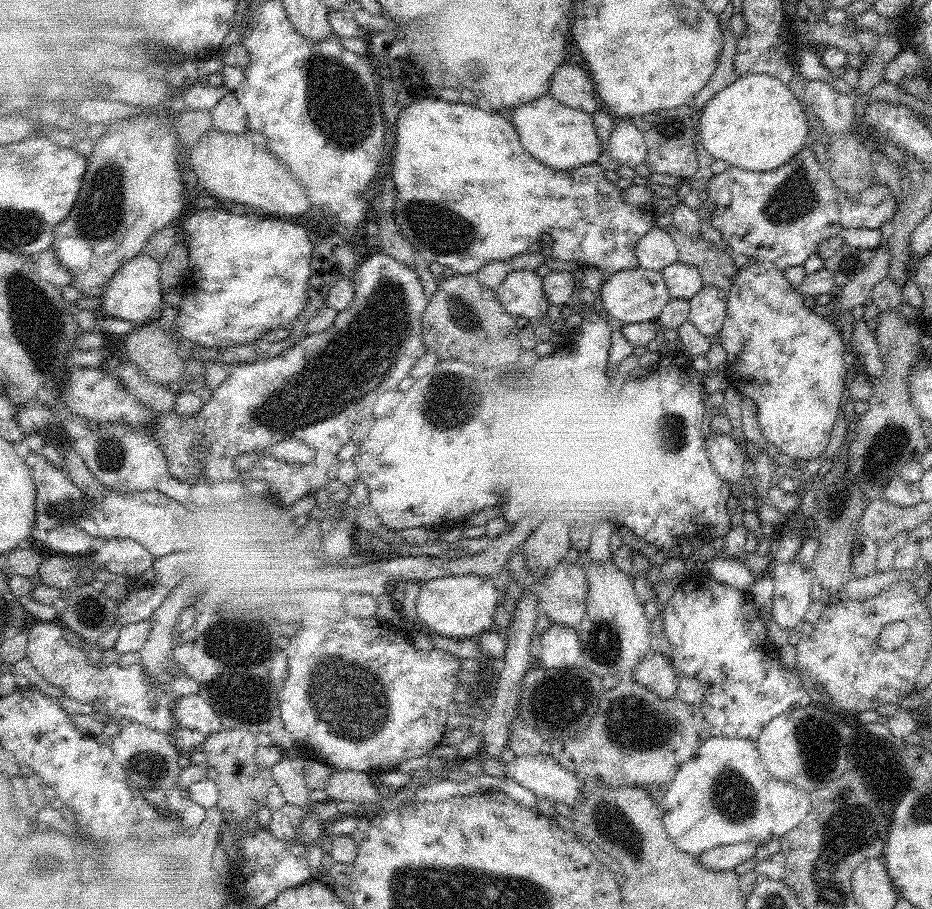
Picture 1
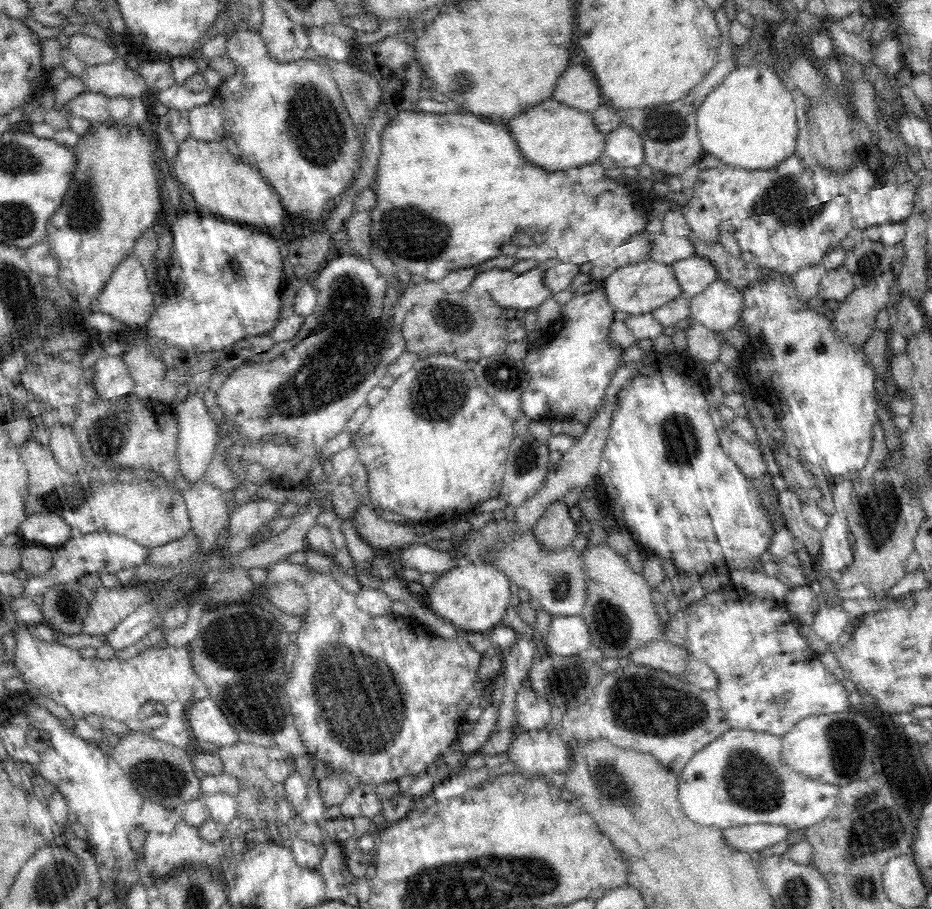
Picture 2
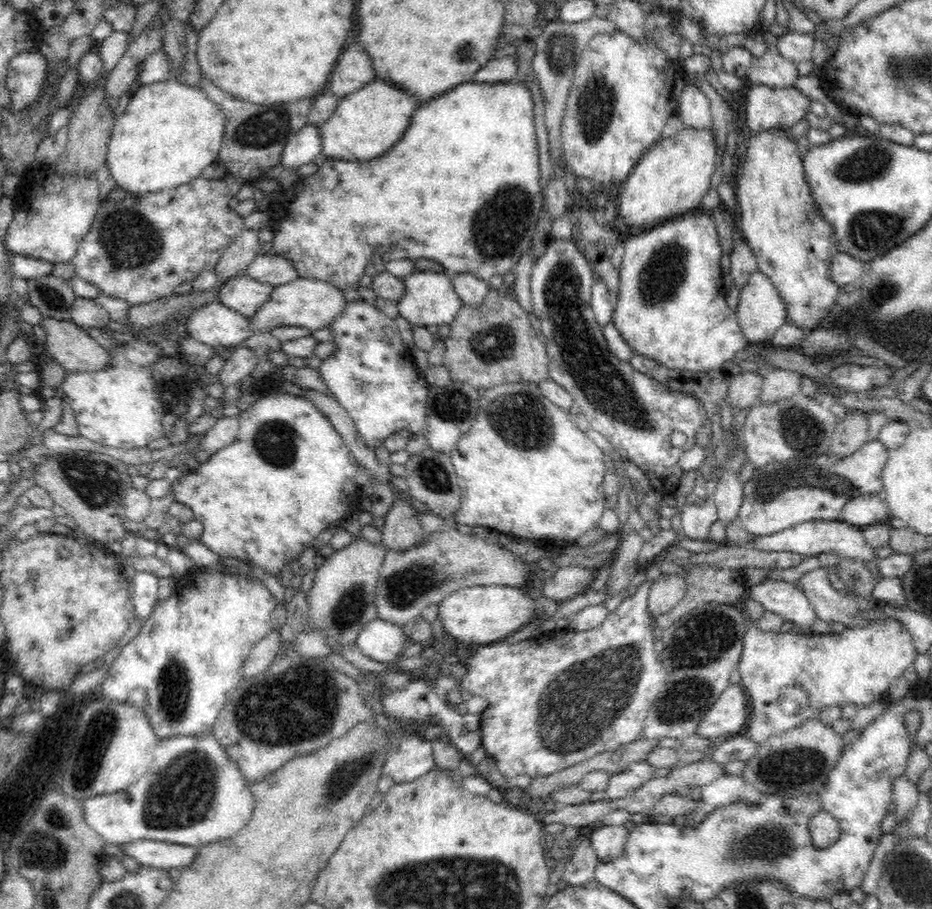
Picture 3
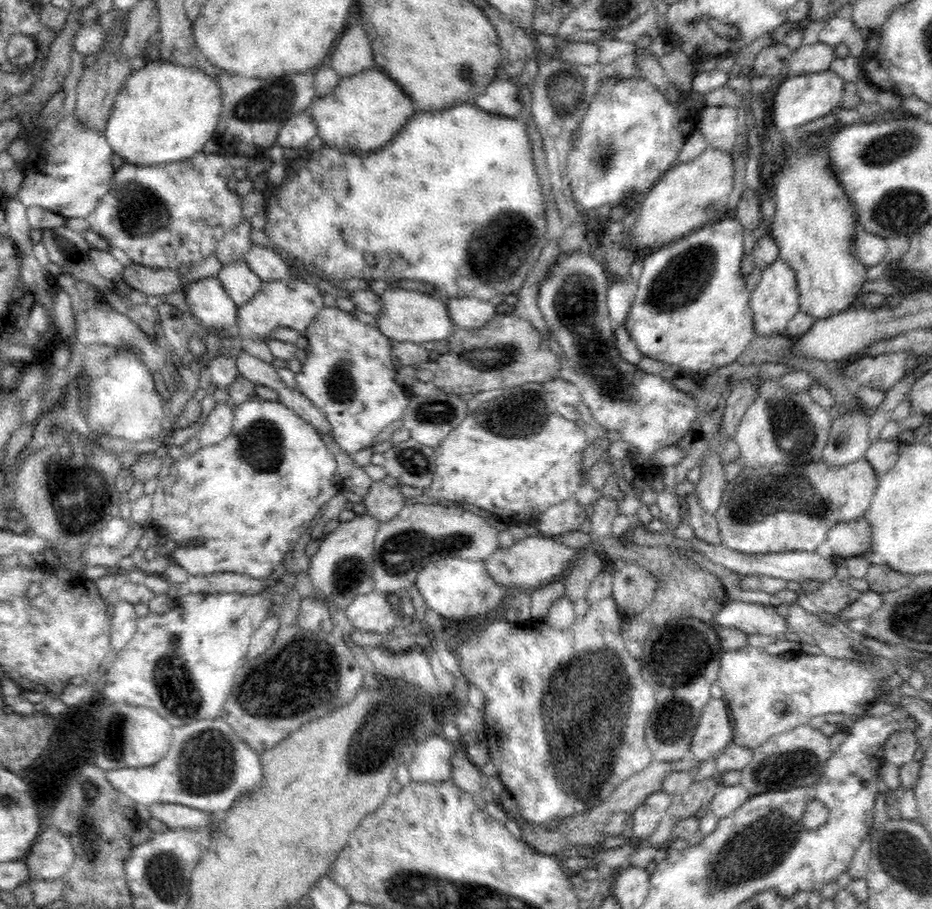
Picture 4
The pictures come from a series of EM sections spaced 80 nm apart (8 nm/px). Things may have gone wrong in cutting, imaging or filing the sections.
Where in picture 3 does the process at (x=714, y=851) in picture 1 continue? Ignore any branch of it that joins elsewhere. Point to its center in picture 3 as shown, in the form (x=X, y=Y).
(x=164, y=856)

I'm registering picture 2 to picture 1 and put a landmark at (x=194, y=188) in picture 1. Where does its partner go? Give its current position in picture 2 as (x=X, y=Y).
(x=171, y=189)

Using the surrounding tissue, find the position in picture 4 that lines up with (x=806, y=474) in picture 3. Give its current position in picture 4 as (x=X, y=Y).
(x=792, y=496)

